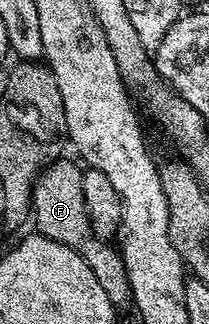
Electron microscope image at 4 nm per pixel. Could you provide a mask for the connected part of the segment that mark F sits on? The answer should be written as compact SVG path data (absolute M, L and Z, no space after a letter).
M67 159L53 161L37 177L36 185L32 188L31 224L36 224L35 232L70 247L78 256L83 257L90 271L94 271L94 279L102 283L102 291L106 291L106 299L110 299L112 305L127 306L132 292L124 260L121 259L119 248L115 244L101 241L92 230L86 199L82 195L82 169L75 160L73 161Z

